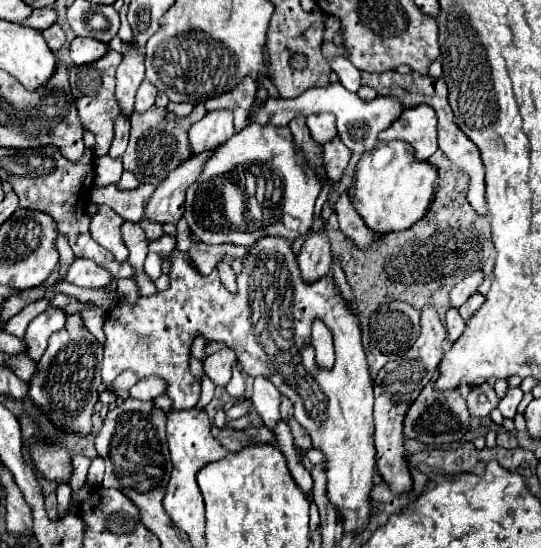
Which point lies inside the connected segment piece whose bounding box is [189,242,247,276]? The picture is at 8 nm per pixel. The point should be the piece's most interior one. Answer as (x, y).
(204, 257)

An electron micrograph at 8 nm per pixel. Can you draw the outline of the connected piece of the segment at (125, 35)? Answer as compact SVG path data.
M123 6L121 10L119 10L119 14L121 14L121 28L119 28L119 38L125 42L125 44L133 44L133 32L131 32L131 26L129 26L129 22L127 22L127 6Z

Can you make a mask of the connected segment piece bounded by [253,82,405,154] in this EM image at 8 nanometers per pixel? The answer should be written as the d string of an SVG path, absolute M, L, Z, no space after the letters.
M333 82L325 88L311 88L305 90L299 98L285 100L285 98L269 98L263 106L257 108L253 122L257 124L273 124L273 126L285 126L293 118L307 117L317 112L331 112L337 118L337 134L341 142L351 150L351 154L363 154L375 148L377 134L381 130L387 130L401 114L405 106L395 96L375 96L373 100L363 100L357 94L343 88L339 82Z

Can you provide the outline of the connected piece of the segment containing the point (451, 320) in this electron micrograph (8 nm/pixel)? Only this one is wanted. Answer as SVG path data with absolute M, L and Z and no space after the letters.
M449 308L445 322L447 322L447 340L449 340L449 344L451 344L451 342L455 342L455 340L461 336L461 332L465 330L465 320L459 316L459 312L457 312L455 308Z

